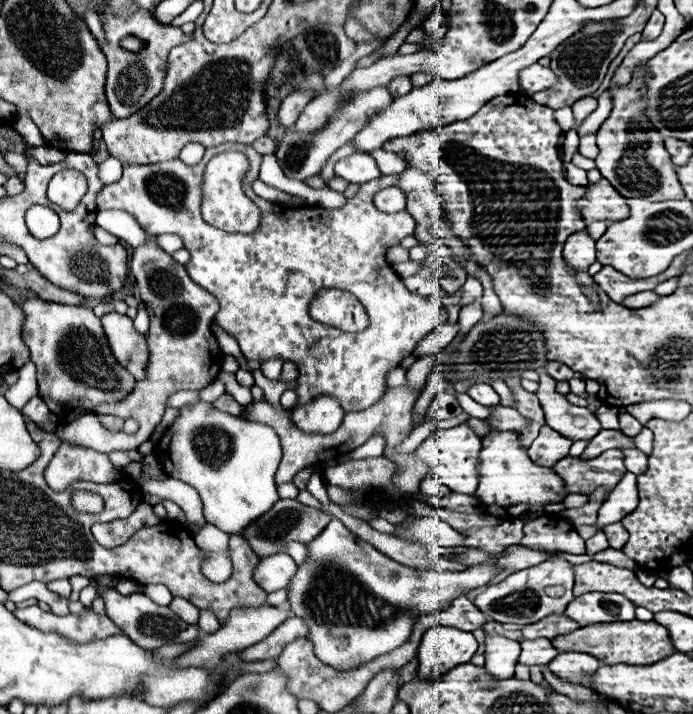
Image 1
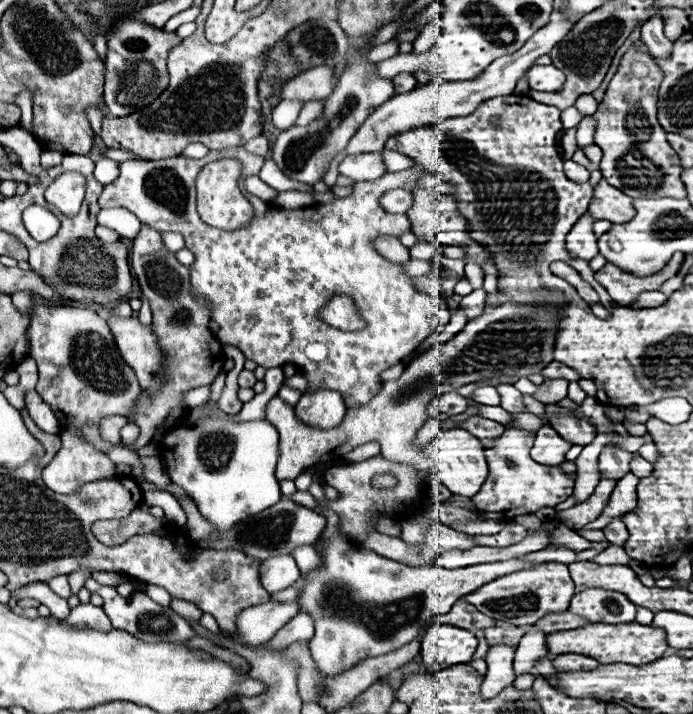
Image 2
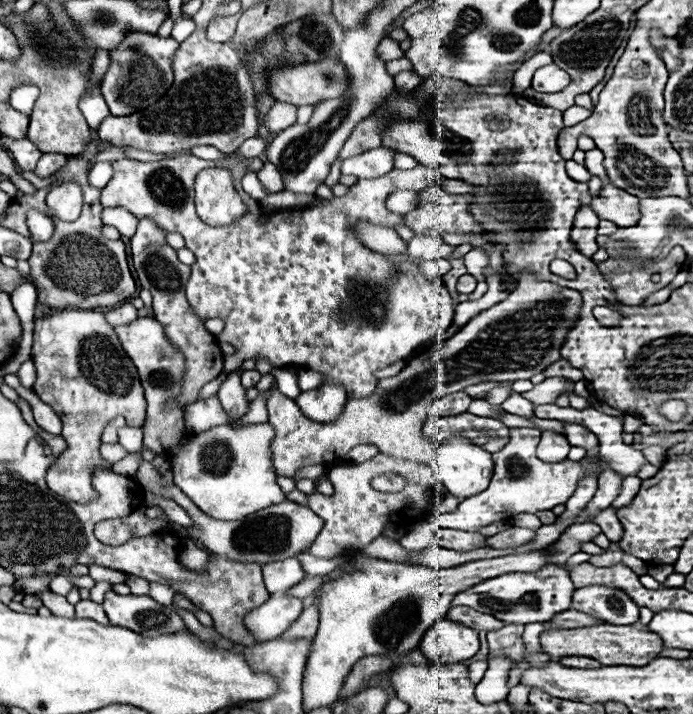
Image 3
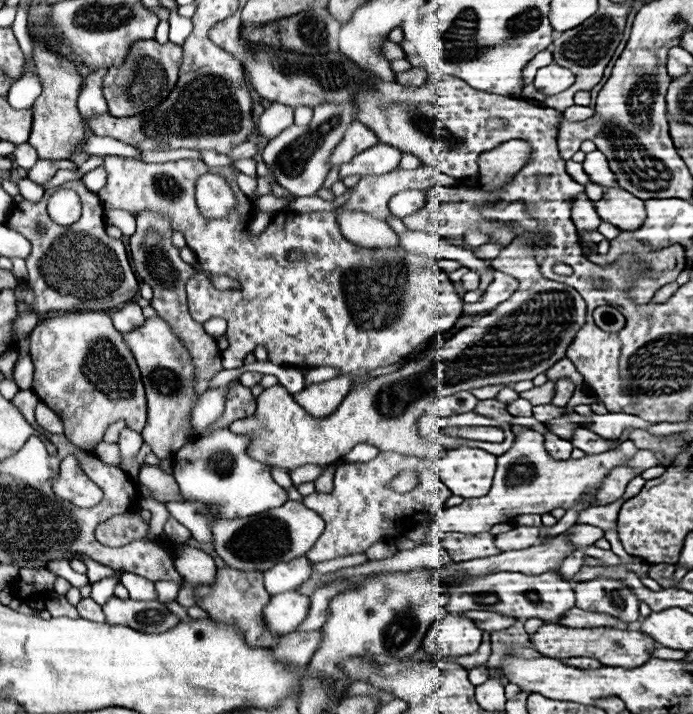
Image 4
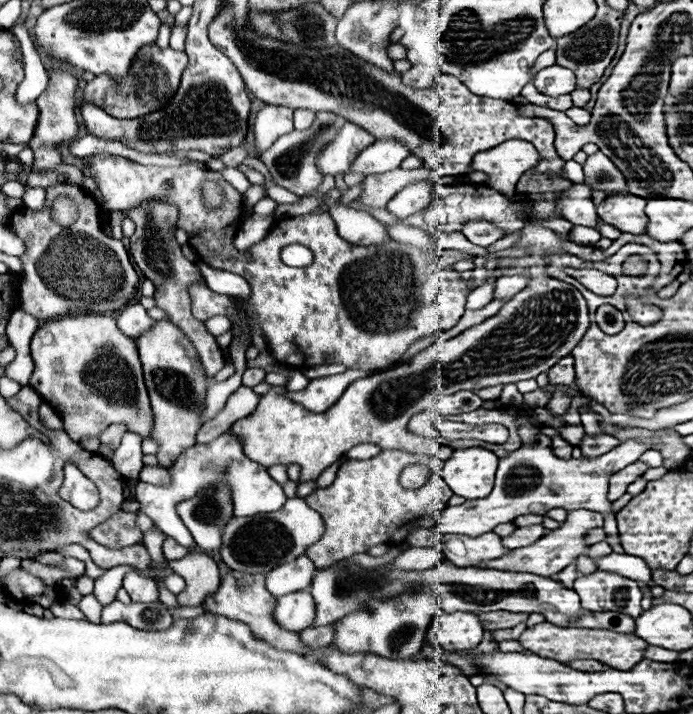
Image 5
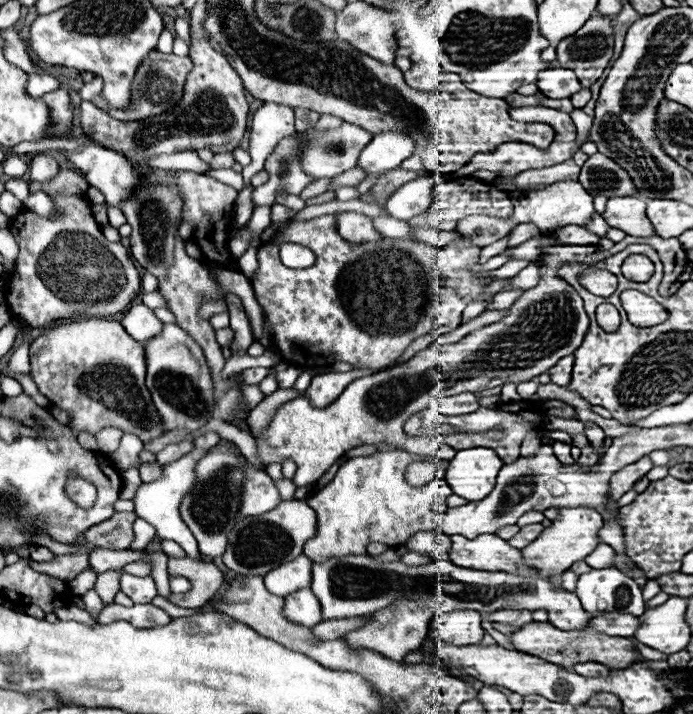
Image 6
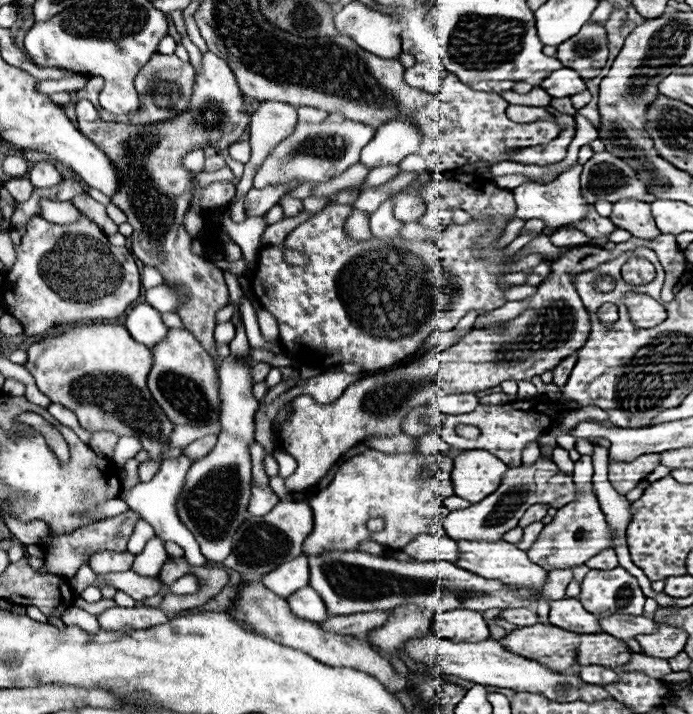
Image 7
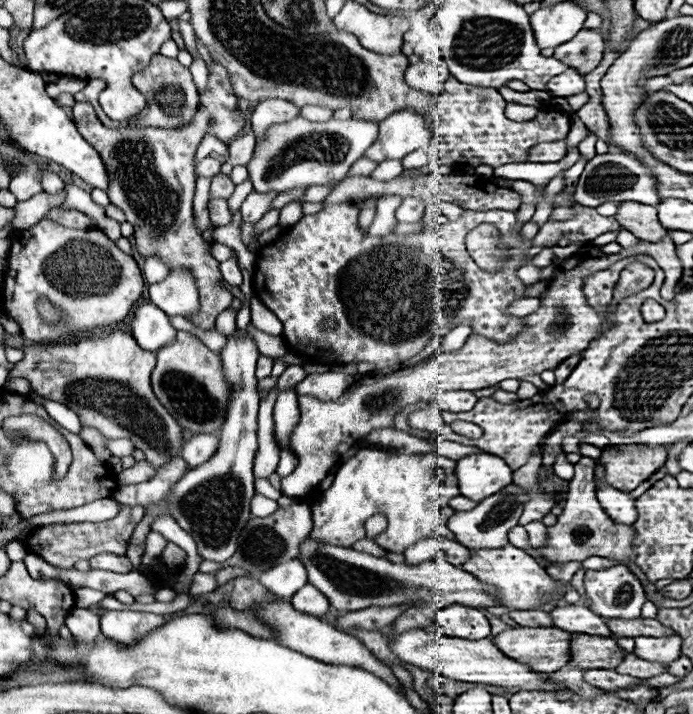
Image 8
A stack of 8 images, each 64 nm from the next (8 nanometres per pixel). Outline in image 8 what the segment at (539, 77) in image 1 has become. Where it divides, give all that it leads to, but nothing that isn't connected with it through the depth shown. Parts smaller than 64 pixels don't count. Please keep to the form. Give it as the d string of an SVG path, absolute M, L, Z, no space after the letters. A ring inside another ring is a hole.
M570 68L568 72L564 72L560 76L554 76L548 84L548 90L554 96L562 96L562 98L580 94L580 92L584 92L584 76L578 70Z

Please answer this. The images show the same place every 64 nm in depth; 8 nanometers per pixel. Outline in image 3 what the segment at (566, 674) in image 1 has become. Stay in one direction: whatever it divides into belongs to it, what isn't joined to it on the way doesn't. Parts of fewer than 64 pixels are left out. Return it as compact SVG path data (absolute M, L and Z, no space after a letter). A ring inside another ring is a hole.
M566 656L560 660L560 664L570 666L570 668L600 668L600 664L592 658L584 658L584 656Z

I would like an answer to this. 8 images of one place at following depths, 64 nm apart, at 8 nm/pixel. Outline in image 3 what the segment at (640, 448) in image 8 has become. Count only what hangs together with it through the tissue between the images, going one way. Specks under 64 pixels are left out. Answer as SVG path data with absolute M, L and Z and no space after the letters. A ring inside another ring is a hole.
M604 470L598 478L598 490L596 490L596 496L592 498L592 502L586 506L584 512L578 514L576 522L586 522L588 516L592 516L592 512L598 512L600 508L608 508L616 496L620 494L620 488L622 488L622 480L626 476L616 472L616 470Z

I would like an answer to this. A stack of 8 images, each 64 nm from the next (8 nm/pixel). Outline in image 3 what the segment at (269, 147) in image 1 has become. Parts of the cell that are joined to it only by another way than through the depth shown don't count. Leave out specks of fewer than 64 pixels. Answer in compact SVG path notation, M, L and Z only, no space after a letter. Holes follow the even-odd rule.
M248 138L236 152L244 158L254 158L254 156L262 156L264 148L266 148L266 144L260 138Z

